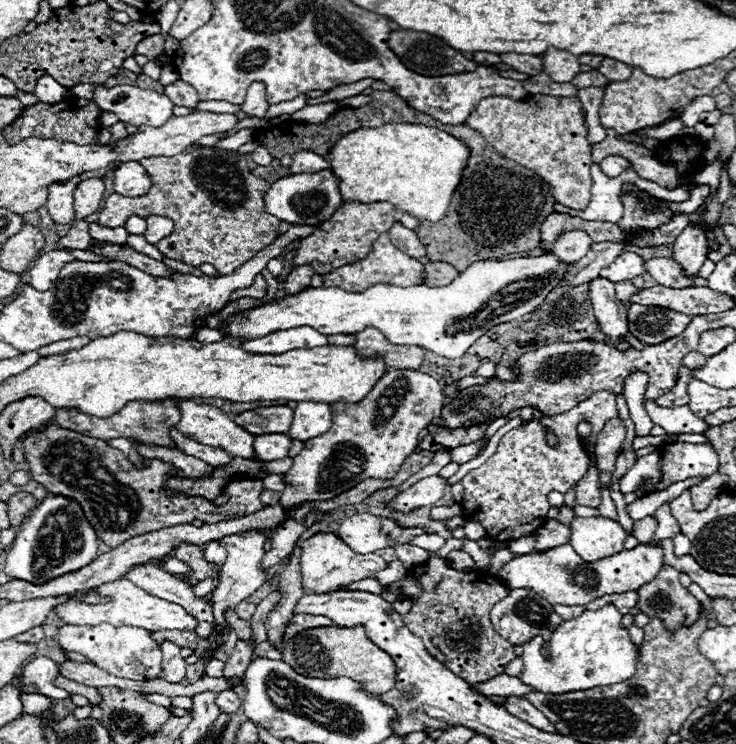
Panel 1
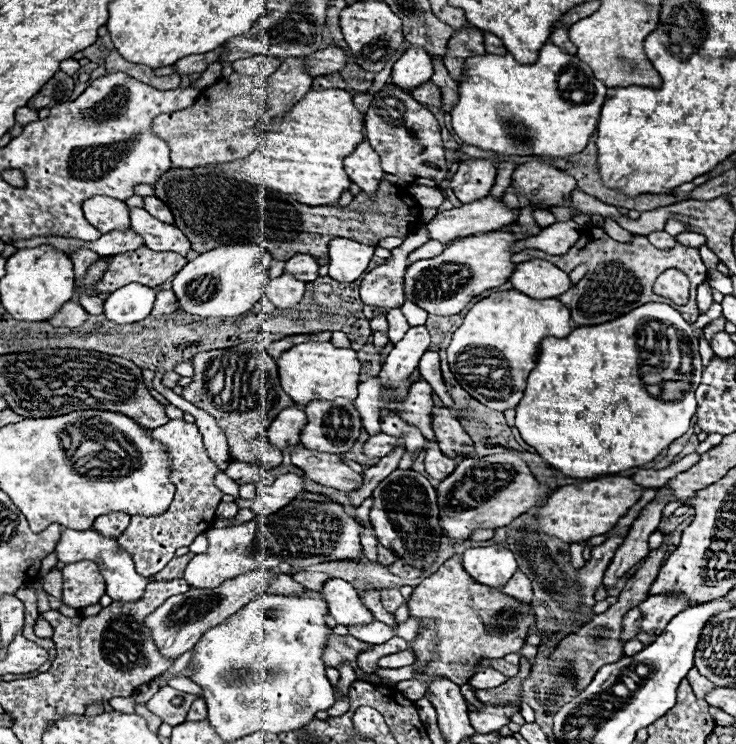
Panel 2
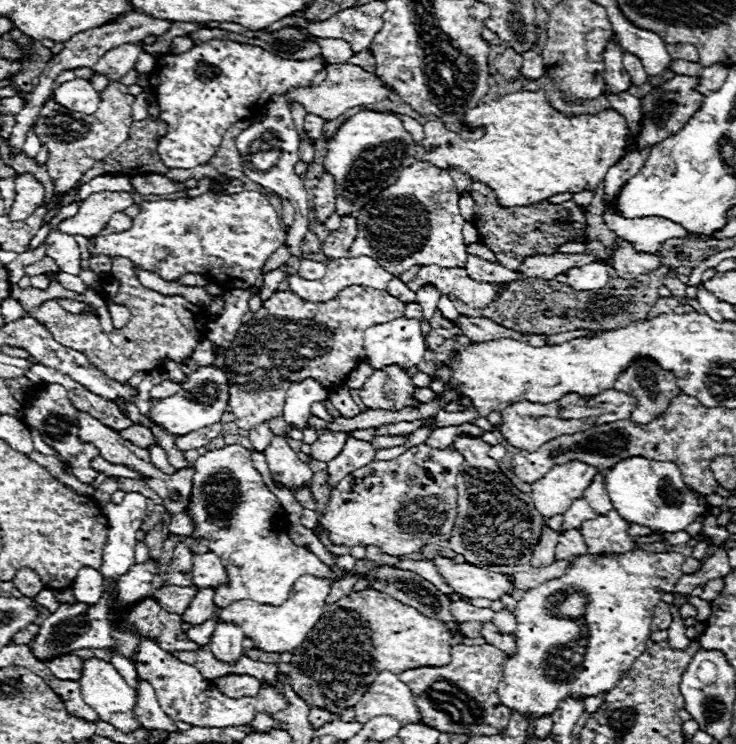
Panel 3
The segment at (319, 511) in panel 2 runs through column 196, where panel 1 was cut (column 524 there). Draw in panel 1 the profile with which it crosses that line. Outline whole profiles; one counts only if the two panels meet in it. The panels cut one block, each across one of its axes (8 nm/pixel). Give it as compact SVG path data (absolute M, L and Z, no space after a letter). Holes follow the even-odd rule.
M562 544L556 548L548 548L542 552L530 552L510 560L502 570L496 572L496 578L506 588L528 588L540 596L544 596L552 604L568 604L568 606L584 606L590 600L616 594L616 592L630 592L644 586L652 580L662 568L664 550L658 546L644 546L638 544L632 550L622 550L620 554L586 562L582 560L570 544Z

